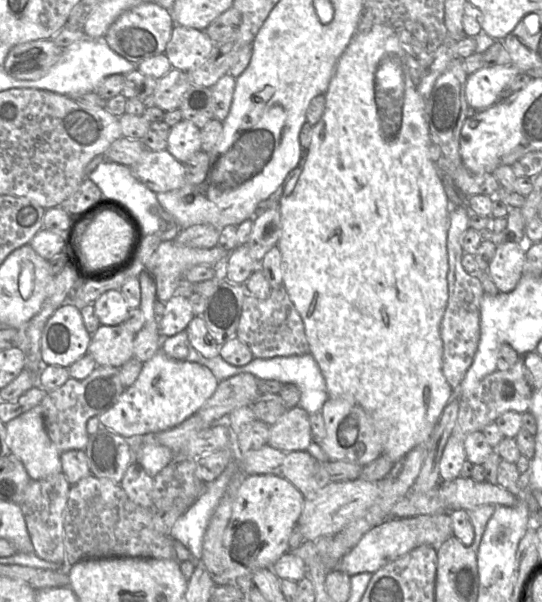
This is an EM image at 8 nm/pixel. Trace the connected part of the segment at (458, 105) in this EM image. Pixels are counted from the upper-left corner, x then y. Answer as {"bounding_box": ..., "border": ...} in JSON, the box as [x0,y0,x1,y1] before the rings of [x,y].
{"bounding_box":[424,57,472,166],"border":[[[455,57],[437,78],[428,97],[424,98],[431,142],[438,145],[442,156],[455,166],[462,164],[459,154],[460,133],[464,122],[472,113],[465,97],[465,83],[468,75],[464,70],[463,60]]]}

